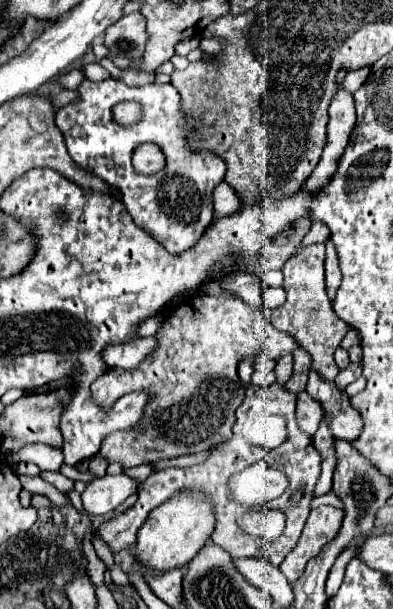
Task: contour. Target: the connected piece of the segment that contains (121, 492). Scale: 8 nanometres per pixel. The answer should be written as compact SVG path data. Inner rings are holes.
M125 473L105 475L87 483L83 497L83 507L89 515L105 515L115 511L129 495L137 493L139 483Z

